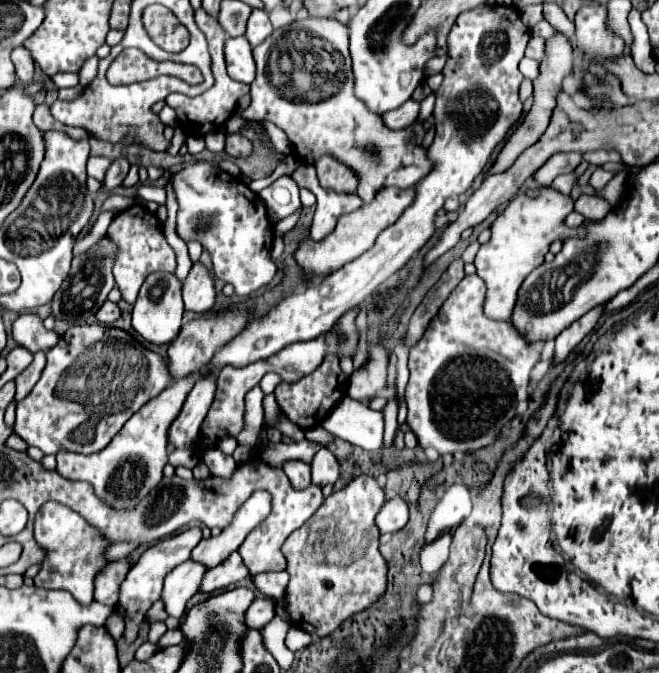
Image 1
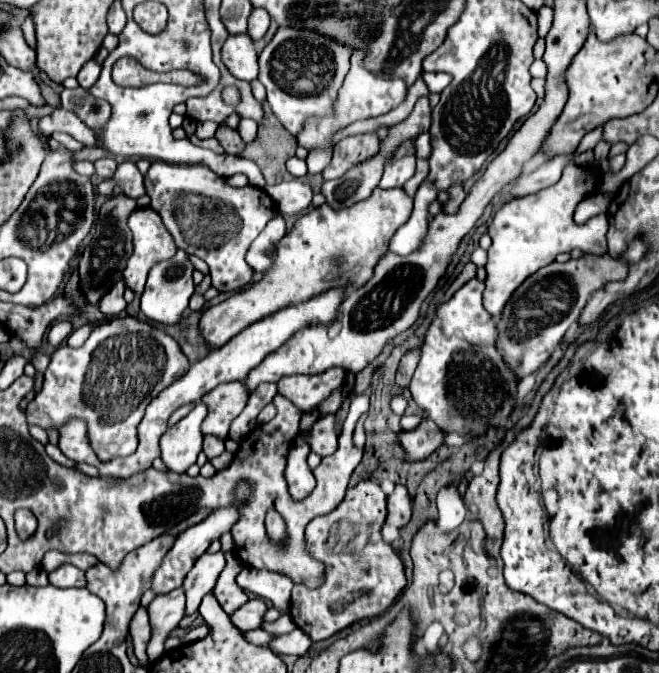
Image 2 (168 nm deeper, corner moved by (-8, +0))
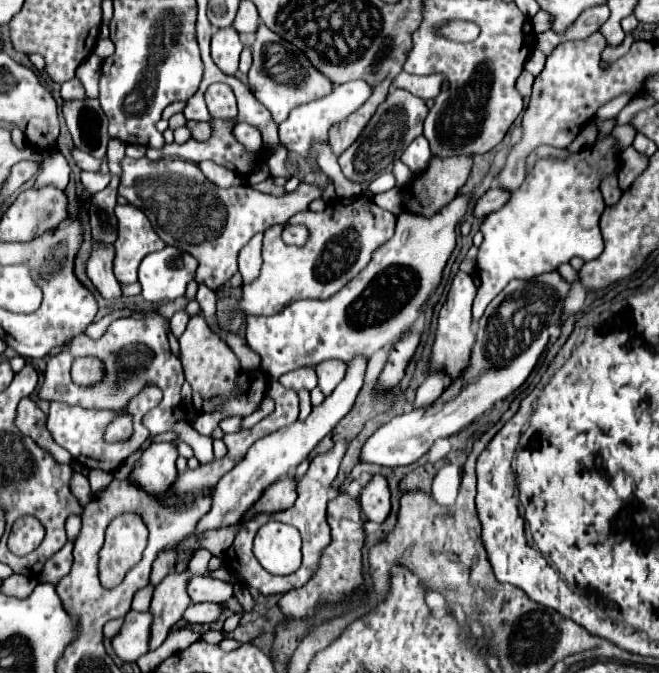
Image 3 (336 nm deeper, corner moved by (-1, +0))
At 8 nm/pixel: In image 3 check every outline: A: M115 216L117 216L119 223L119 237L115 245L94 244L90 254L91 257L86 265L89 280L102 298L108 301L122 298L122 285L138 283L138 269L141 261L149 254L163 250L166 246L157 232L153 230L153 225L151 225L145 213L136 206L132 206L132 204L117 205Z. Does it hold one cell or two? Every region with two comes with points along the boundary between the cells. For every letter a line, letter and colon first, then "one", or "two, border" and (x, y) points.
A: two, border (113, 246), (112, 271), (114, 277), (122, 284)

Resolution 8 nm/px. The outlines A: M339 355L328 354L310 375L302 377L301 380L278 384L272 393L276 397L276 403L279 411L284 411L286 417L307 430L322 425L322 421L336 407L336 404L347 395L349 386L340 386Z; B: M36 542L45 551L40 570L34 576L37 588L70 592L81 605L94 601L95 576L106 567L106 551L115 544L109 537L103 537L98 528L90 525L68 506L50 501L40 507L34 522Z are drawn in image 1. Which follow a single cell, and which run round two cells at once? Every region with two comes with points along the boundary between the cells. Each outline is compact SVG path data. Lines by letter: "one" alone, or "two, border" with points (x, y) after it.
A: one
B: one

